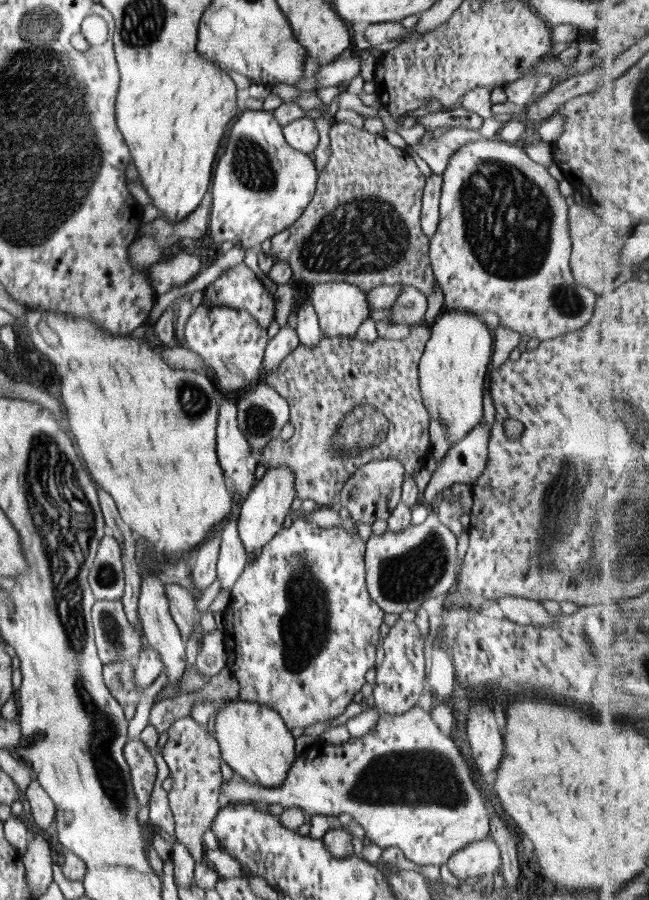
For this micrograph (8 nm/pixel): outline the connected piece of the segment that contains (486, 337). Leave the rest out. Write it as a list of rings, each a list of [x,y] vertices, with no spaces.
[[[443,310],[433,323],[418,363],[418,380],[430,419],[441,421],[450,444],[462,440],[483,420],[484,387],[491,372],[494,341],[483,318],[474,312]]]

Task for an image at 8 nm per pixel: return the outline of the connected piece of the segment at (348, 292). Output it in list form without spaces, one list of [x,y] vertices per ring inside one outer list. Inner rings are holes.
[[[325,282],[316,283],[308,296],[316,310],[319,321],[319,328],[322,329],[324,336],[336,338],[340,335],[354,338],[360,324],[366,318],[370,318],[372,310],[366,300],[366,292],[358,288],[355,284],[347,282]]]

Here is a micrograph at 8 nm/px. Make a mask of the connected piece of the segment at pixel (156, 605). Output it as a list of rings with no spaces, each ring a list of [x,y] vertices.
[[[149,574],[142,577],[139,602],[137,603],[139,629],[142,632],[142,637],[146,638],[147,646],[158,652],[157,654],[163,665],[163,674],[168,677],[168,684],[172,686],[172,684],[180,682],[180,678],[187,668],[187,655],[185,654],[186,642],[182,641],[179,628],[170,614],[168,602],[164,585],[157,576]]]

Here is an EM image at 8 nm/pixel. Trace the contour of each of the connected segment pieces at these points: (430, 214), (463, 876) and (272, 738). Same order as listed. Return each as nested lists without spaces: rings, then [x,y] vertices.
[[[432,173],[428,176],[422,195],[421,229],[430,238],[438,228],[441,185],[440,175]]]
[[[491,836],[486,840],[478,840],[467,844],[456,851],[447,861],[448,870],[461,880],[471,881],[474,877],[484,878],[502,866],[502,856],[498,842]]]
[[[234,700],[222,702],[216,705],[215,715],[215,732],[214,735],[219,744],[221,757],[224,762],[232,768],[235,776],[244,778],[246,782],[252,784],[260,784],[264,788],[278,788],[284,784],[284,780],[288,775],[290,767],[294,760],[296,760],[296,752],[294,750],[294,736],[291,729],[289,729],[282,717],[274,708],[258,704],[258,702],[246,702],[246,700]]]

